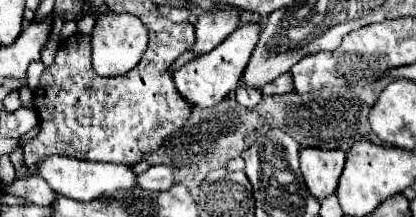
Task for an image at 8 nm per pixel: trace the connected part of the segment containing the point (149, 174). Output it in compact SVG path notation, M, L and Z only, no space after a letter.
M150 166L144 174L138 176L138 182L142 188L146 190L154 190L154 192L164 192L170 190L172 186L176 186L174 180L174 172L170 166Z

